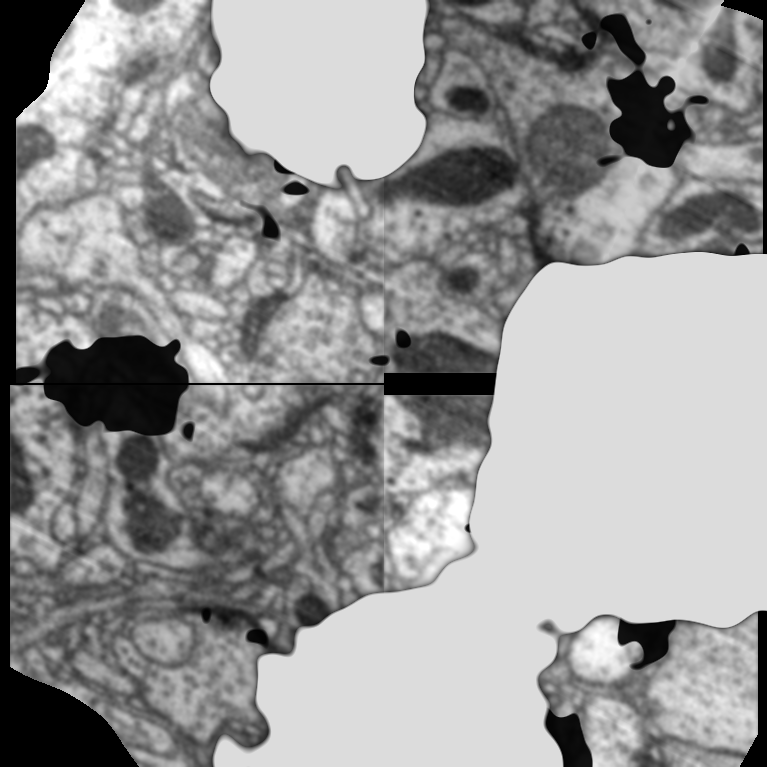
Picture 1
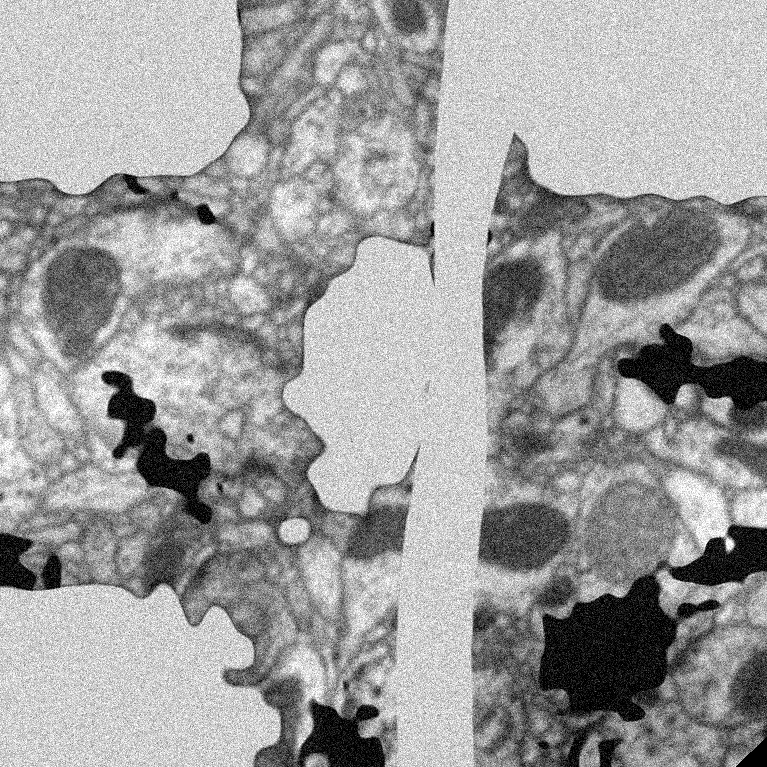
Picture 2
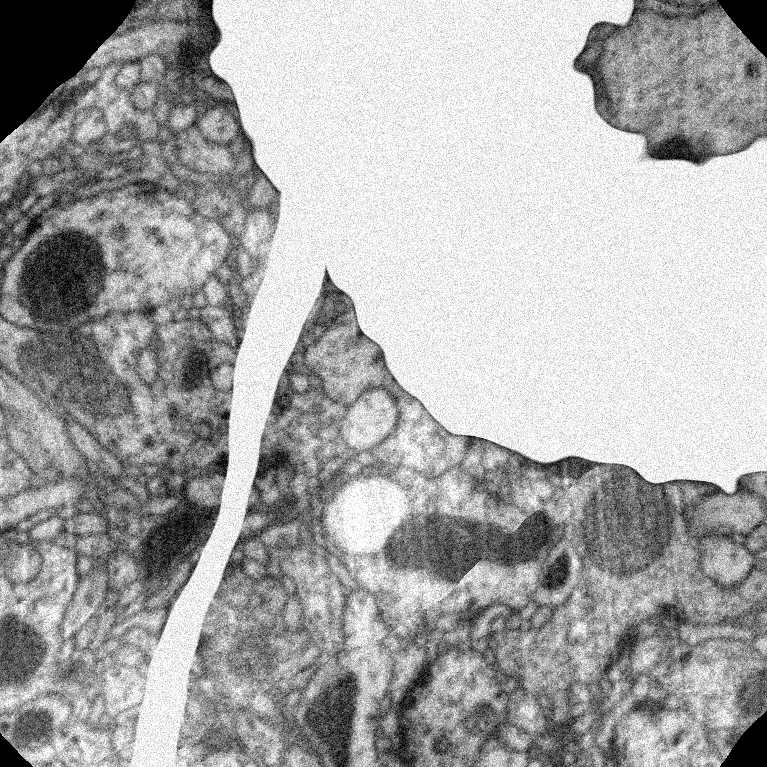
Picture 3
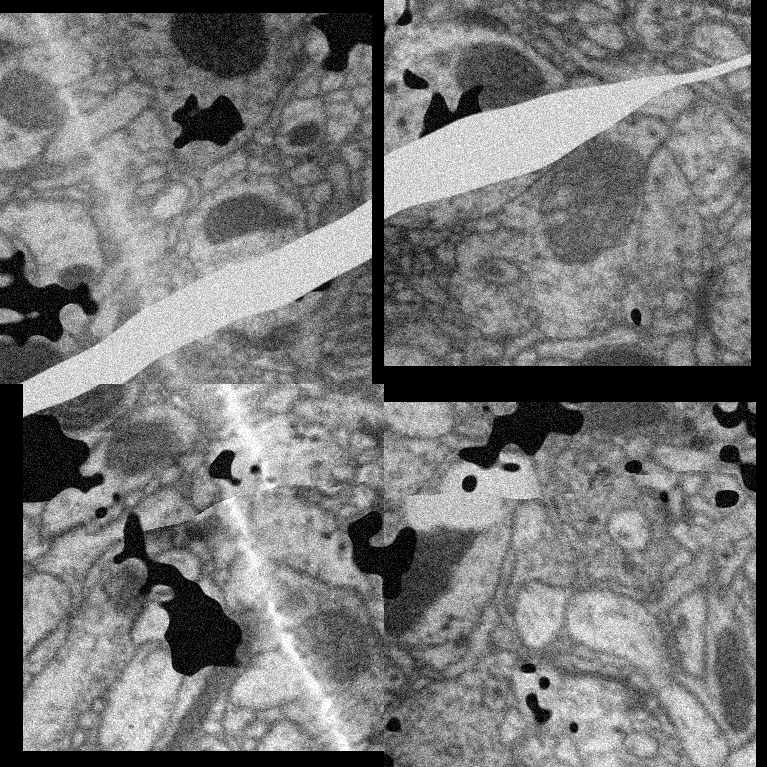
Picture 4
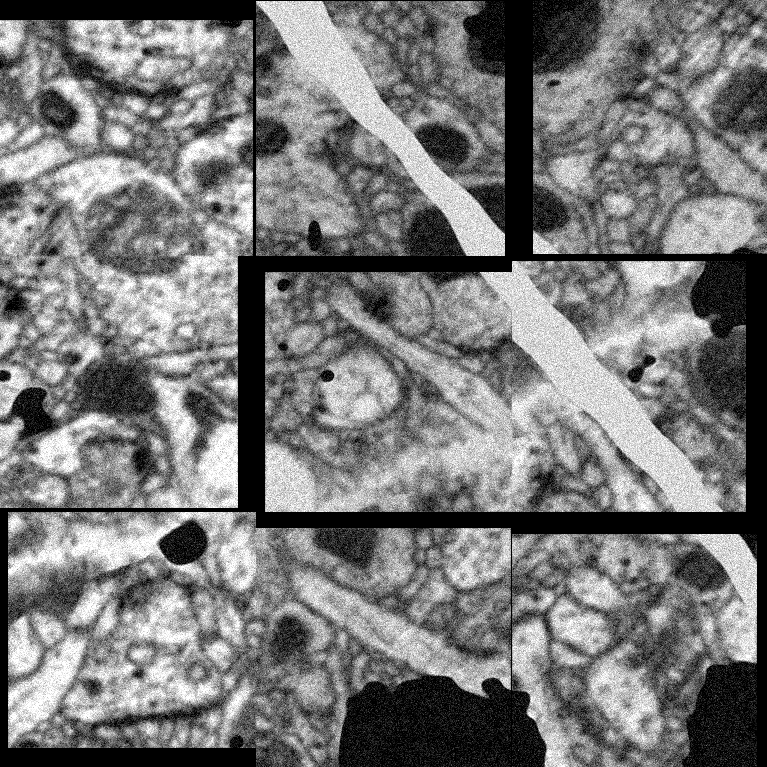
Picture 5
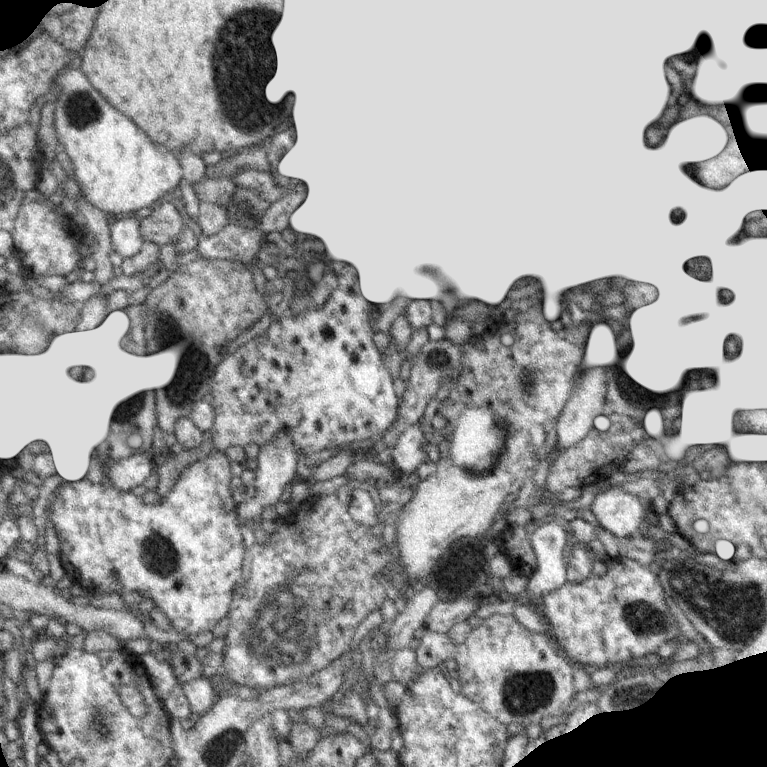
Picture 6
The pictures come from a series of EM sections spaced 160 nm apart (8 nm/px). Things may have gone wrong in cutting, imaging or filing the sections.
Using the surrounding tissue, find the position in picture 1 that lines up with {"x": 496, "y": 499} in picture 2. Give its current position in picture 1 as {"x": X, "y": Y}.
{"x": 439, "y": 223}

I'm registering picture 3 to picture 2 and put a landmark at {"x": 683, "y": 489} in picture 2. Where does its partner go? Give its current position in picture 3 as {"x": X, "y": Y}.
{"x": 682, "y": 491}

